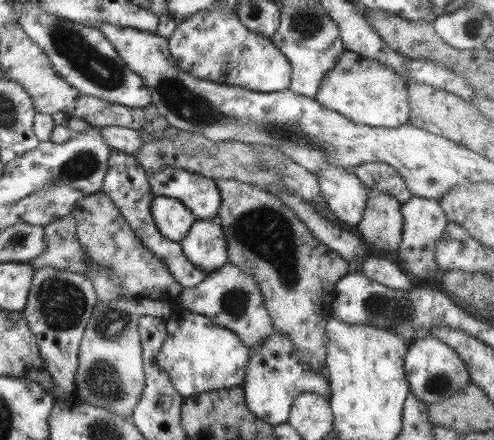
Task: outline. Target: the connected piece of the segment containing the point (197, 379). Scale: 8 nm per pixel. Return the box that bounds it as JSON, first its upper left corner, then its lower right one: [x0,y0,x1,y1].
[157,310,251,398]

